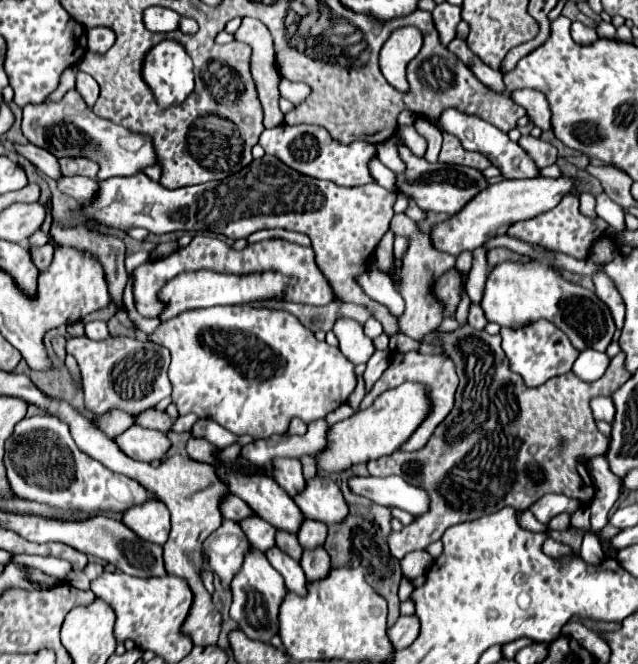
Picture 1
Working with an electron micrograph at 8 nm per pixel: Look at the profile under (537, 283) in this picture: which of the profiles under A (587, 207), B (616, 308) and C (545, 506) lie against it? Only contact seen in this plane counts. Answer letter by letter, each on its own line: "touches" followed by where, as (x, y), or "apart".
A: apart
B: touches (606, 306)
C: apart

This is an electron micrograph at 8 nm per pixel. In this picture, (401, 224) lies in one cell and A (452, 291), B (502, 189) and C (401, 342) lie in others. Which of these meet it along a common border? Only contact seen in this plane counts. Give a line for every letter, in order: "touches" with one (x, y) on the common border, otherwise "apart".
A: touches (437, 281)
B: touches (439, 250)
C: touches (409, 336)

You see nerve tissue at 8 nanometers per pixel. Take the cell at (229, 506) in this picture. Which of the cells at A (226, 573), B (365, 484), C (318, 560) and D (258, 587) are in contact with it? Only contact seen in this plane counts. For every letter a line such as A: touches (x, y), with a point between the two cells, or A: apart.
A: touches (232, 520)
B: apart
C: apart
D: apart

